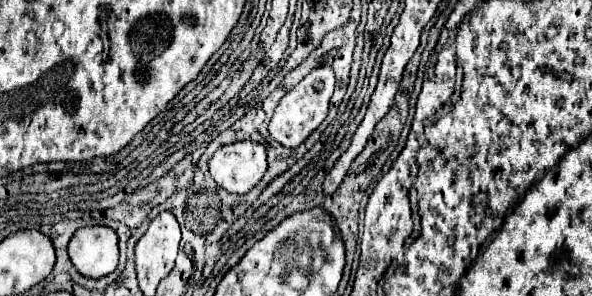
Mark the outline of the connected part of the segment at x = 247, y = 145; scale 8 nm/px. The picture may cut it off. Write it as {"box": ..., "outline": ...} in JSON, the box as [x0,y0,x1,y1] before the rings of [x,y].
{"box":[210,141,266,193],"outline":[[[256,141],[222,145],[210,159],[214,181],[230,193],[248,193],[266,173],[266,147]]]}

